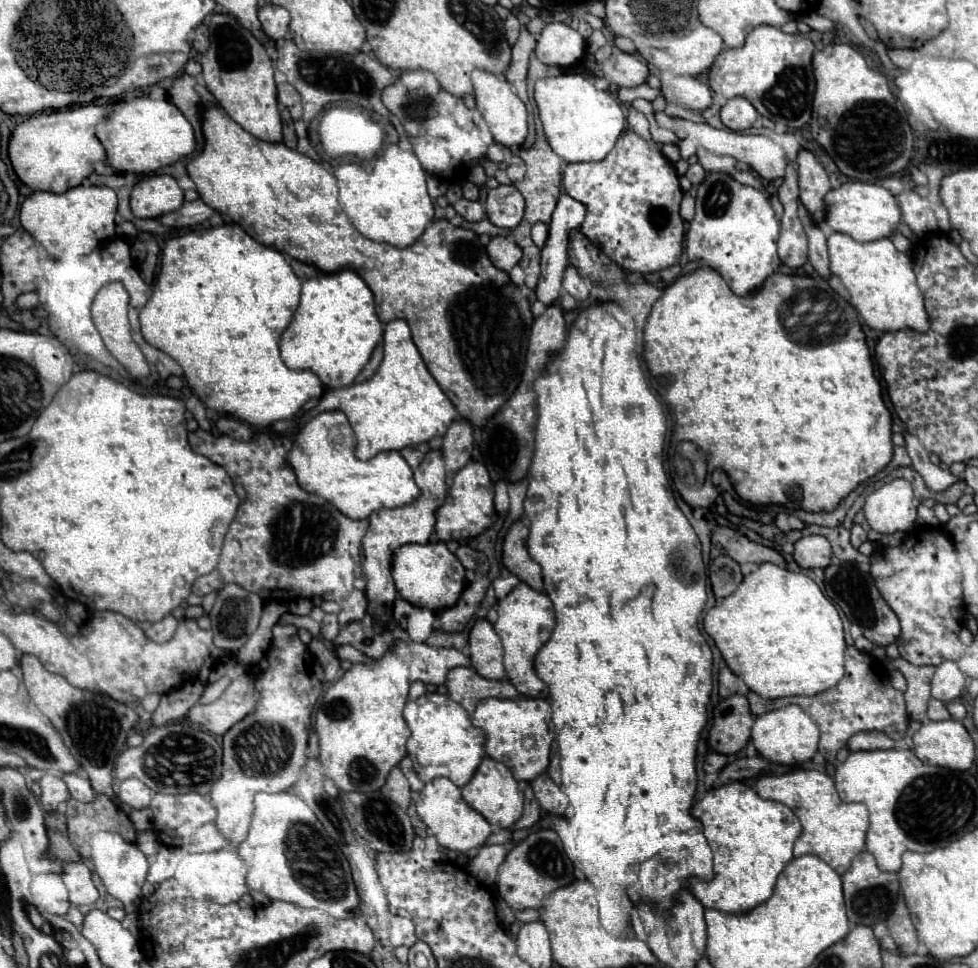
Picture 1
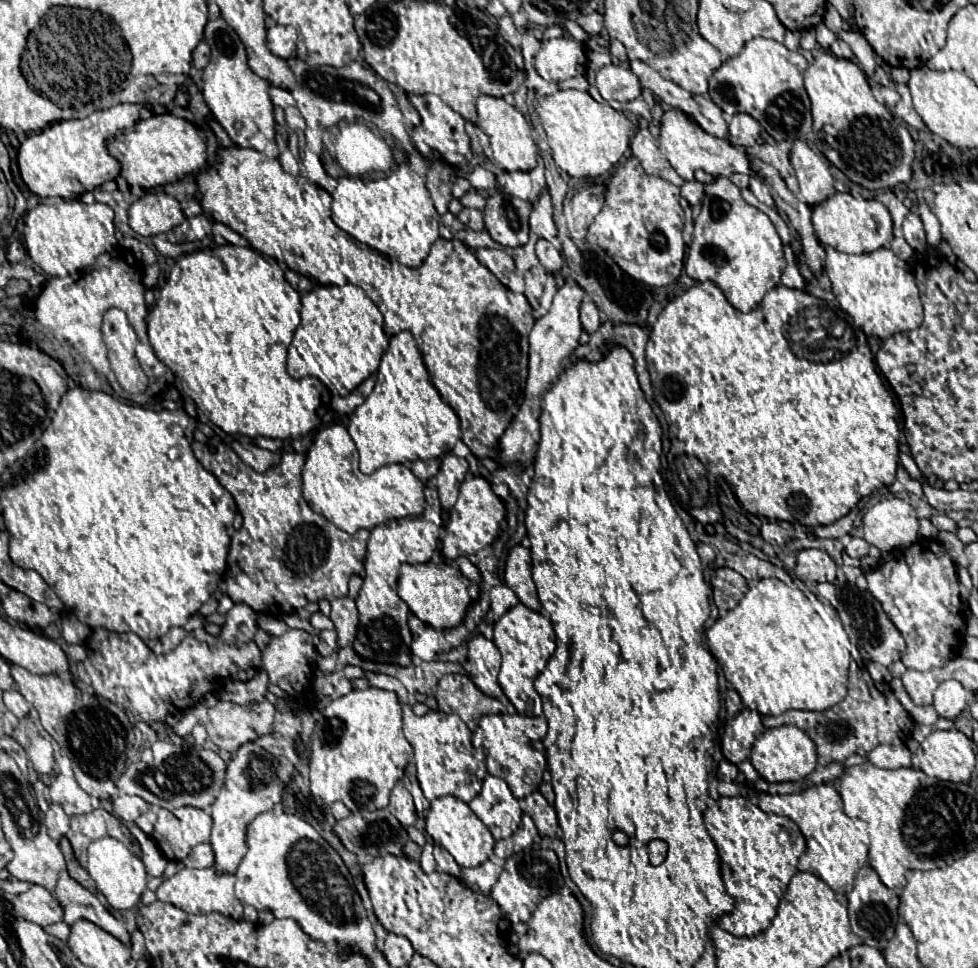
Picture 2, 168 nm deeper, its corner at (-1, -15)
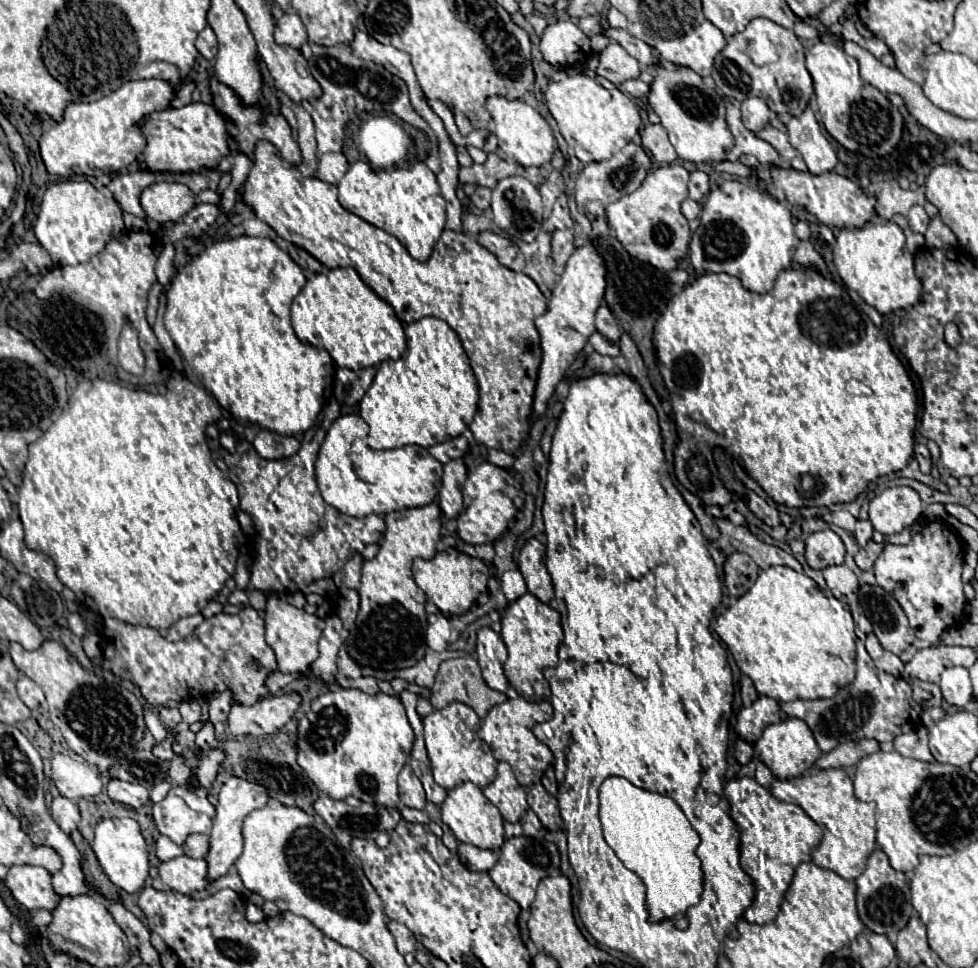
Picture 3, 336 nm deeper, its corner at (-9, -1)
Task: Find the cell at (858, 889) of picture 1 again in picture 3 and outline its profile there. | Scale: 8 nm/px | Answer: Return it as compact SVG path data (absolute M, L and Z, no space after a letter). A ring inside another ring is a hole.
M876 848L866 864L866 870L856 878L856 904L858 904L858 914L860 920L876 934L890 934L890 932L898 932L902 930L910 916L912 916L912 904L910 904L910 886L906 882L906 876L896 872L890 862L888 856Z

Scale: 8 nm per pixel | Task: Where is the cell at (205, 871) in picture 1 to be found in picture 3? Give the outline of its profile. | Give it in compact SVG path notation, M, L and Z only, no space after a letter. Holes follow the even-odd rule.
M178 856L168 862L162 862L160 878L168 888L182 894L202 892L208 884L212 884L212 880L208 878L208 862L190 856Z

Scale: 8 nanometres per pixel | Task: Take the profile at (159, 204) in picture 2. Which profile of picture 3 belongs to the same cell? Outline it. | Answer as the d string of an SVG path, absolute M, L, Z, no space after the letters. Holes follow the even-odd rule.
M158 182L142 192L140 204L150 220L166 224L178 222L188 210L192 210L192 206L196 204L196 196L184 184Z

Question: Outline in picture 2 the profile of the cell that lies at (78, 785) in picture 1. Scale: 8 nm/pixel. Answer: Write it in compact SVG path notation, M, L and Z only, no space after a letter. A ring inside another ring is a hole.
M54 774L52 782L50 782L50 800L56 806L60 806L68 816L92 812L90 796L80 790L80 786L76 784L74 778L68 778L62 774Z

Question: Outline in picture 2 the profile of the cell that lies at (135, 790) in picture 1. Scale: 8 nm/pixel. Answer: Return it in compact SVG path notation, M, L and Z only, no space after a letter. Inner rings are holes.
M118 794L114 800L112 800L112 808L114 812L118 814L120 820L124 822L134 822L146 808L148 804L138 798L138 796L126 796L126 794Z

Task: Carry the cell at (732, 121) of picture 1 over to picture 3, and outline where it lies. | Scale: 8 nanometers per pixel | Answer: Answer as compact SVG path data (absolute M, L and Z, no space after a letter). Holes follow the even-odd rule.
M746 98L740 110L742 110L742 122L750 132L760 132L768 124L770 110L762 98Z

